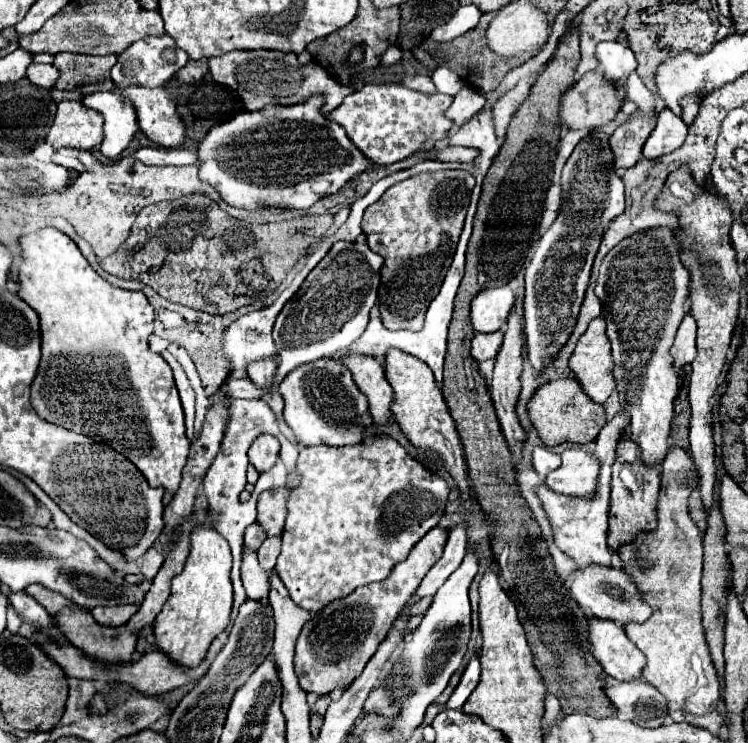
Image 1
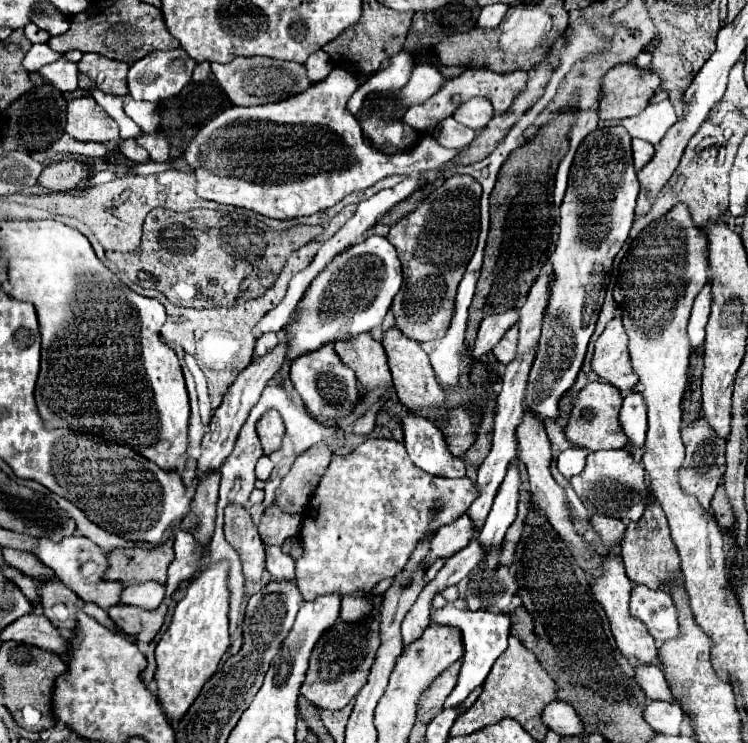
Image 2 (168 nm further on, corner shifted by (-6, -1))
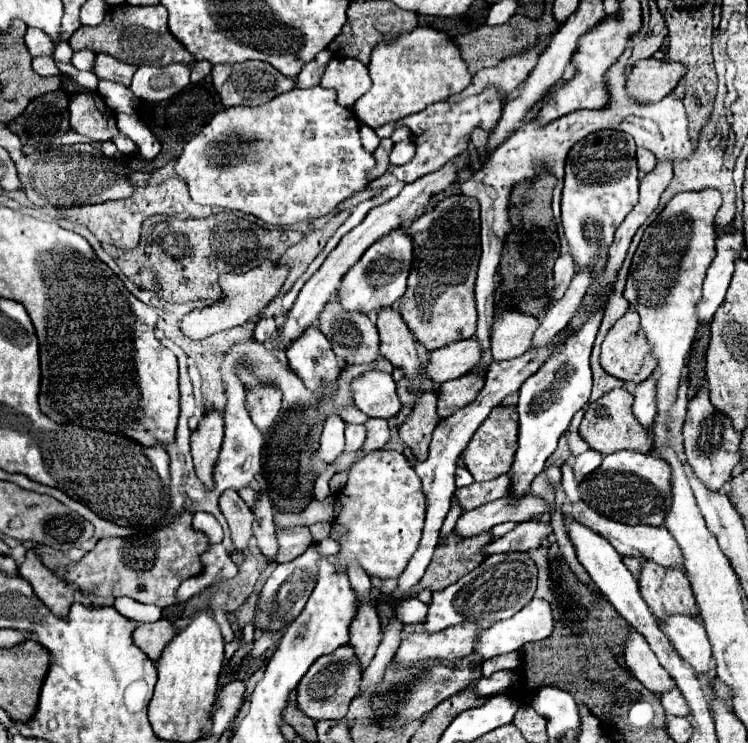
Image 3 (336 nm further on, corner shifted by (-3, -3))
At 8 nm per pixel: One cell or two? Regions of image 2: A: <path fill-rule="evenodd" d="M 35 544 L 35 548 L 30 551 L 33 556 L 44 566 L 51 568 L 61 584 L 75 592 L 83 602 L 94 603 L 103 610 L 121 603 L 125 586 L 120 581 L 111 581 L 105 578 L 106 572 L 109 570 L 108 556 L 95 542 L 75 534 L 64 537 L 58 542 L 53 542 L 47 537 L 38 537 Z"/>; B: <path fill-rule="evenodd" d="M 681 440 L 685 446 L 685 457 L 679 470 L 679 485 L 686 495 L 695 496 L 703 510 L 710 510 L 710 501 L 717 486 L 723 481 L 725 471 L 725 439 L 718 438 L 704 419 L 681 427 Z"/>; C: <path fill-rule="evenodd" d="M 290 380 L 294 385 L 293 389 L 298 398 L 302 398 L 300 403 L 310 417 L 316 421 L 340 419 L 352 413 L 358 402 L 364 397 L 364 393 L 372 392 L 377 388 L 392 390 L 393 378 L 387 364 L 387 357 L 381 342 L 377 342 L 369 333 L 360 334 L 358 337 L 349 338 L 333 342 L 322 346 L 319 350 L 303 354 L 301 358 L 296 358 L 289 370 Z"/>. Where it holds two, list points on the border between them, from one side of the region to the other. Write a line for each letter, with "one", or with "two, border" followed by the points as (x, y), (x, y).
A: one
B: one
C: two, border (333, 343), (333, 349), (353, 371), (364, 392)

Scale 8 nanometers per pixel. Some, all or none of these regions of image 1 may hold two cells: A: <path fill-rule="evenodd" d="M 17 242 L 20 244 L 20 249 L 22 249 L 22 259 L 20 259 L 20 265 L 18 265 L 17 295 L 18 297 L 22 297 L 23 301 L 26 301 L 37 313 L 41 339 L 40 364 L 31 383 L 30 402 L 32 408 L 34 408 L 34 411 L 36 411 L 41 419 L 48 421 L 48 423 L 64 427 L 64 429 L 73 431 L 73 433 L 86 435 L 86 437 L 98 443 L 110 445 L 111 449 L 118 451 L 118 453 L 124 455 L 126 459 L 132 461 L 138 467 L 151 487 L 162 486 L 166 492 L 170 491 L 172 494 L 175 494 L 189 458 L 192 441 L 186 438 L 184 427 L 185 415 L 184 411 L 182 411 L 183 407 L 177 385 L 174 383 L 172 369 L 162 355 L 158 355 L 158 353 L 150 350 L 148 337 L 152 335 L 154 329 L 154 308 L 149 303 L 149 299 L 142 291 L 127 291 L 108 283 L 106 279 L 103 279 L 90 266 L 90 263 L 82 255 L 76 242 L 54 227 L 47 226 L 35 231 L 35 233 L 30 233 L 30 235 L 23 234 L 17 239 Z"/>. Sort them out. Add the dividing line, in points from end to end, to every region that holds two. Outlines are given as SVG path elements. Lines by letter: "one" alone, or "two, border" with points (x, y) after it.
A: one

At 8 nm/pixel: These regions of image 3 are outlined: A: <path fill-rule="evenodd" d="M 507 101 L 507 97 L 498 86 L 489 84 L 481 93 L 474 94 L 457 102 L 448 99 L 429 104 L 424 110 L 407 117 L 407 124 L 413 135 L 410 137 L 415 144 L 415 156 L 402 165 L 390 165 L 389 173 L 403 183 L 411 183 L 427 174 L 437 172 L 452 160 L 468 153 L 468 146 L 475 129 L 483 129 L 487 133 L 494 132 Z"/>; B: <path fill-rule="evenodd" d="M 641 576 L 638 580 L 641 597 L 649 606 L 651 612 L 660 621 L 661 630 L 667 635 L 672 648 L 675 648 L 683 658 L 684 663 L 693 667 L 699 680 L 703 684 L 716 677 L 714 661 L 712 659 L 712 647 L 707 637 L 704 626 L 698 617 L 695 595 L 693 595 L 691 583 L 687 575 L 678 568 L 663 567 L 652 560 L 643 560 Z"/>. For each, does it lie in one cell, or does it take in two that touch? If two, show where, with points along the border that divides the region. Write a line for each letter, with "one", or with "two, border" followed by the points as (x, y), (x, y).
A: one
B: two, border (696, 618), (687, 614), (673, 614), (661, 622)

